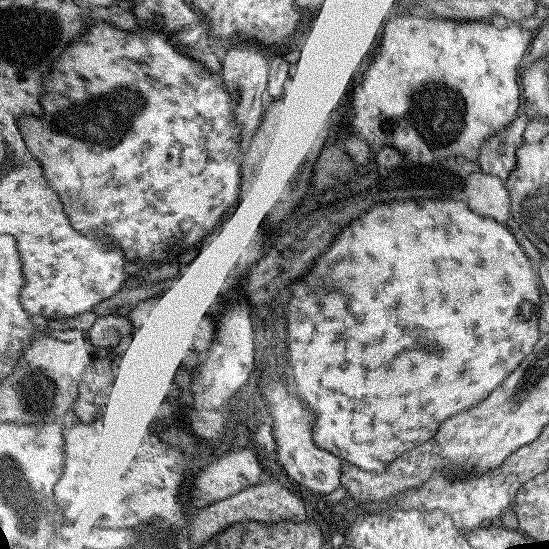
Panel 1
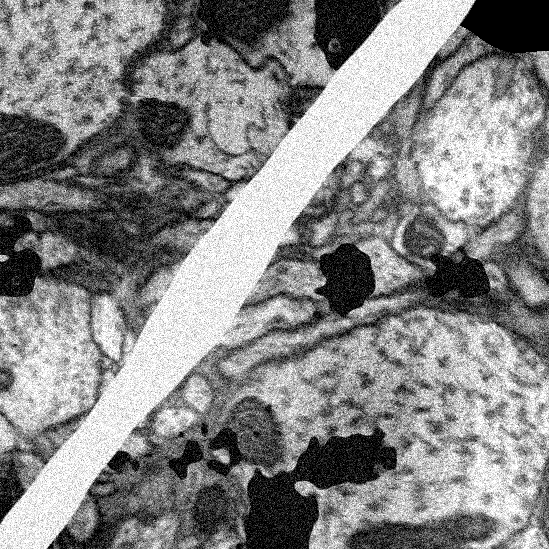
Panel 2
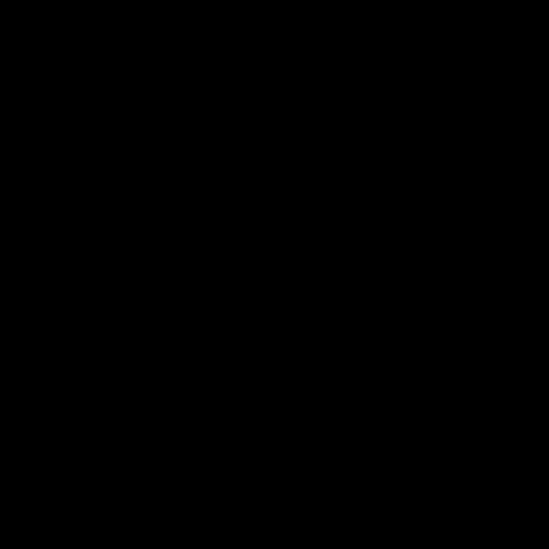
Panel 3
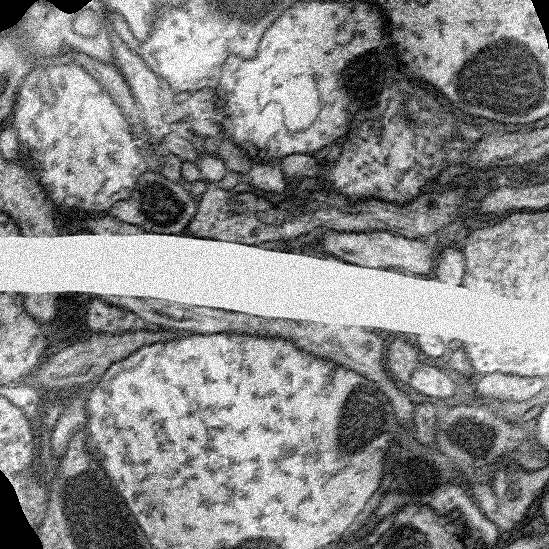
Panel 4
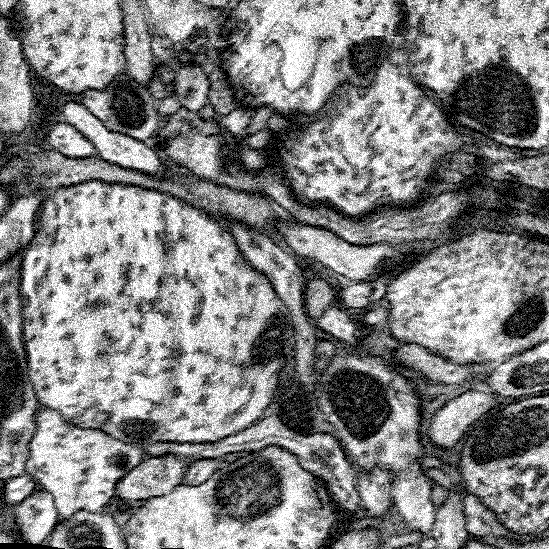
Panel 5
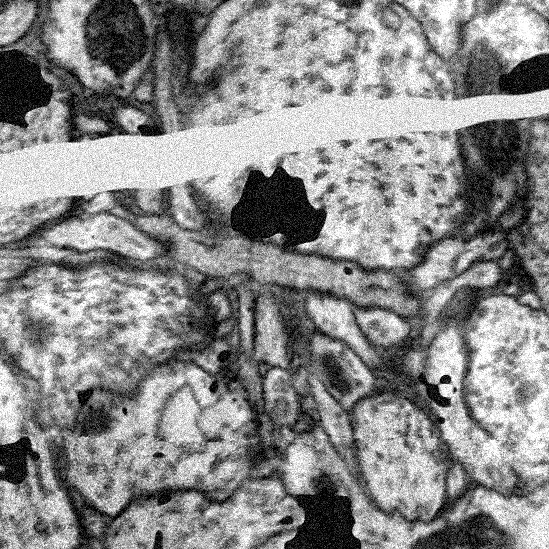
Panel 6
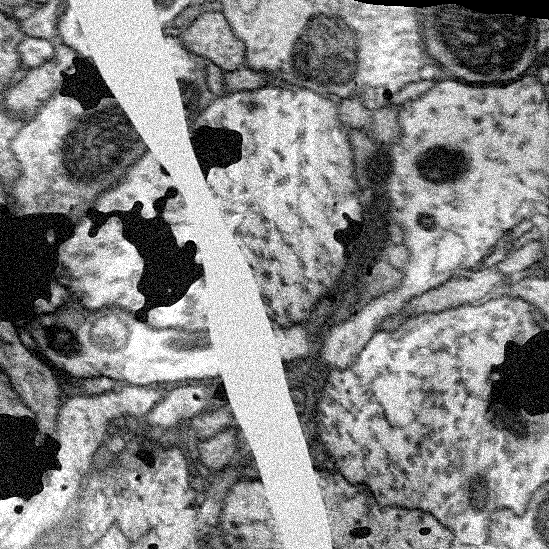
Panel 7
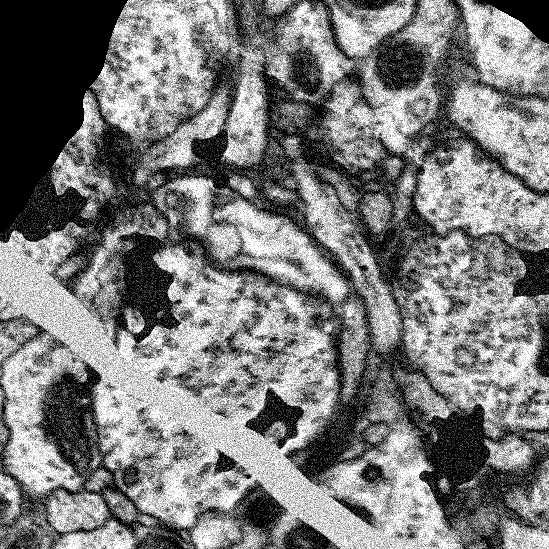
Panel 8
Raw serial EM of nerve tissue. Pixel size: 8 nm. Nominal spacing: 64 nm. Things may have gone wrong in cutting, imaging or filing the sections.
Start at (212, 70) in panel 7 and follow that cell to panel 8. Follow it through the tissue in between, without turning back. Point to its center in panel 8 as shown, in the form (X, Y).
(100, 478)

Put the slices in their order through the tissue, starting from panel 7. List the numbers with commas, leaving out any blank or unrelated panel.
7, 8, 1, 6, 5, 4, 2

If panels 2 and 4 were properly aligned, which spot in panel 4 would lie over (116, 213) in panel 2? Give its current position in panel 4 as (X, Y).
(418, 181)

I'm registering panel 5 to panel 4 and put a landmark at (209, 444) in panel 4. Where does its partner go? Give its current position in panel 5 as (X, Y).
(130, 317)

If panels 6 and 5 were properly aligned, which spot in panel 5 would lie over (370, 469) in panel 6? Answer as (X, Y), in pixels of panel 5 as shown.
(112, 7)

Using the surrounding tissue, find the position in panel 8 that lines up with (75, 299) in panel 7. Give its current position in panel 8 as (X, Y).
(177, 246)

